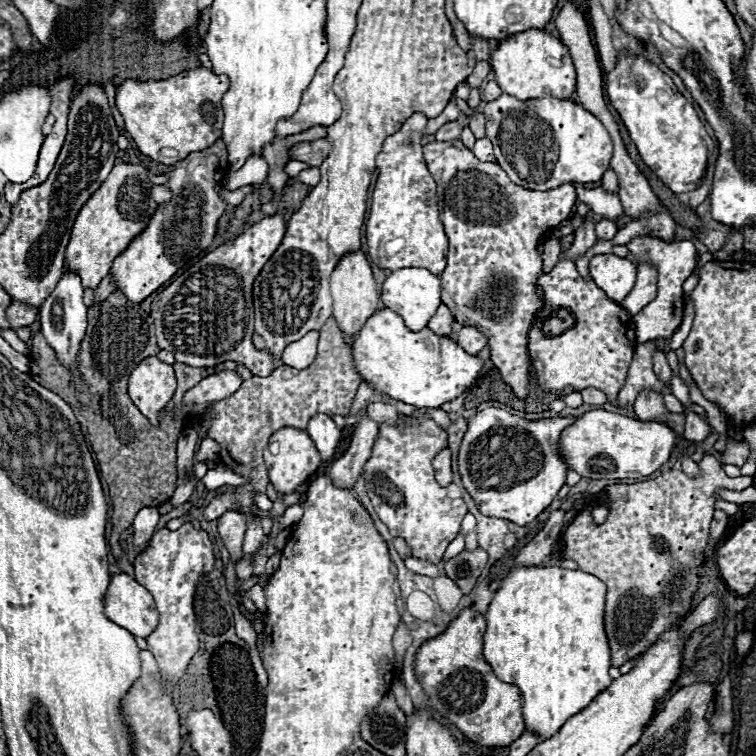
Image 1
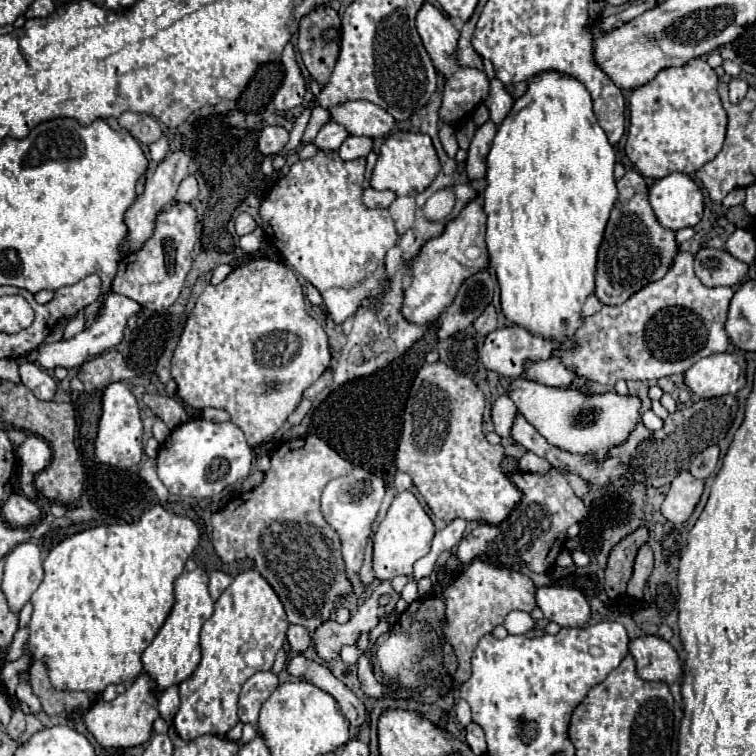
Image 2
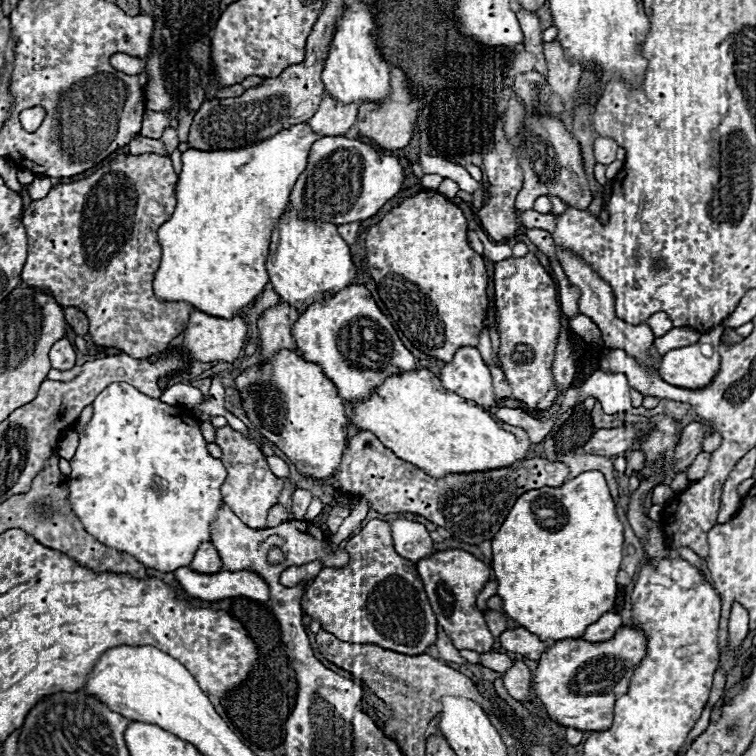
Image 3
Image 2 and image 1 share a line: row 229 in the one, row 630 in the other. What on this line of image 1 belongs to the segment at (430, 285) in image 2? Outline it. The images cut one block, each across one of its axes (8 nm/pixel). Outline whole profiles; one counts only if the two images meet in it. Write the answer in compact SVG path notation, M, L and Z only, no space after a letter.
M462 610L450 626L430 642L424 642L416 654L416 674L430 696L428 706L456 724L472 742L482 746L510 746L526 732L522 718L522 696L518 686L502 682L482 656L482 638L486 620L480 612Z

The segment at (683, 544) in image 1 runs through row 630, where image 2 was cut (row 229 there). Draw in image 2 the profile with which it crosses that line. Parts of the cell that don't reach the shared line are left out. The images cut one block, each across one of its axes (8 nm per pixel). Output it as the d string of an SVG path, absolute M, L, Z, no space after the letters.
M628 170L618 182L618 200L614 204L614 210L610 214L608 226L606 226L606 234L600 246L600 254L598 254L598 270L596 270L596 296L610 306L618 306L622 302L626 302L626 298L630 298L630 294L634 294L634 290L640 290L642 286L646 286L646 282L654 282L654 278L662 278L666 274L666 270L670 268L670 262L674 260L674 254L678 252L678 244L674 240L674 232L662 228L650 208L648 202L648 184L646 180L634 172Z

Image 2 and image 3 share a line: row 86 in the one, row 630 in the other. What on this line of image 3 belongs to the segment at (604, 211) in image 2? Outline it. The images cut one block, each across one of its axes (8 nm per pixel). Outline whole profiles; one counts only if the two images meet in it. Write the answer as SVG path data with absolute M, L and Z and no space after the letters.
M588 470L558 488L544 486L522 494L508 512L500 532L492 538L492 568L498 580L496 594L502 598L504 612L542 642L582 638L586 628L602 614L610 612L616 600L616 574L622 560L622 522L616 516L614 500L602 472Z

